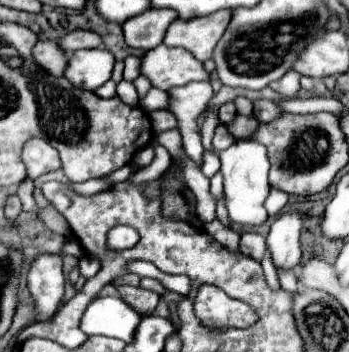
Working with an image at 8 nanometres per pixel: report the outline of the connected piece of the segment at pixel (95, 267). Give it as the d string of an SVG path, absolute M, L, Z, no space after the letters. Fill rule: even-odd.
M82 256L80 262L78 262L78 268L80 268L80 276L84 276L88 280L88 278L92 278L100 270L100 264L98 264L98 258Z

